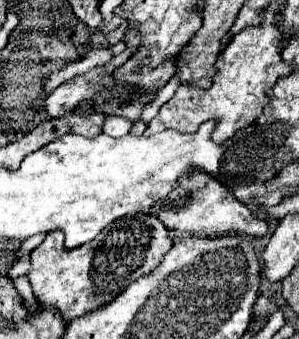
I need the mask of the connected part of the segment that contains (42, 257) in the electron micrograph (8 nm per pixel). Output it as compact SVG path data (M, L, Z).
M143 214L115 220L95 240L71 252L63 250L63 232L55 230L31 252L31 270L27 278L37 302L45 308L57 308L63 320L71 322L77 316L113 302L133 280L155 270L171 246L173 240L169 230L163 230L159 220Z

